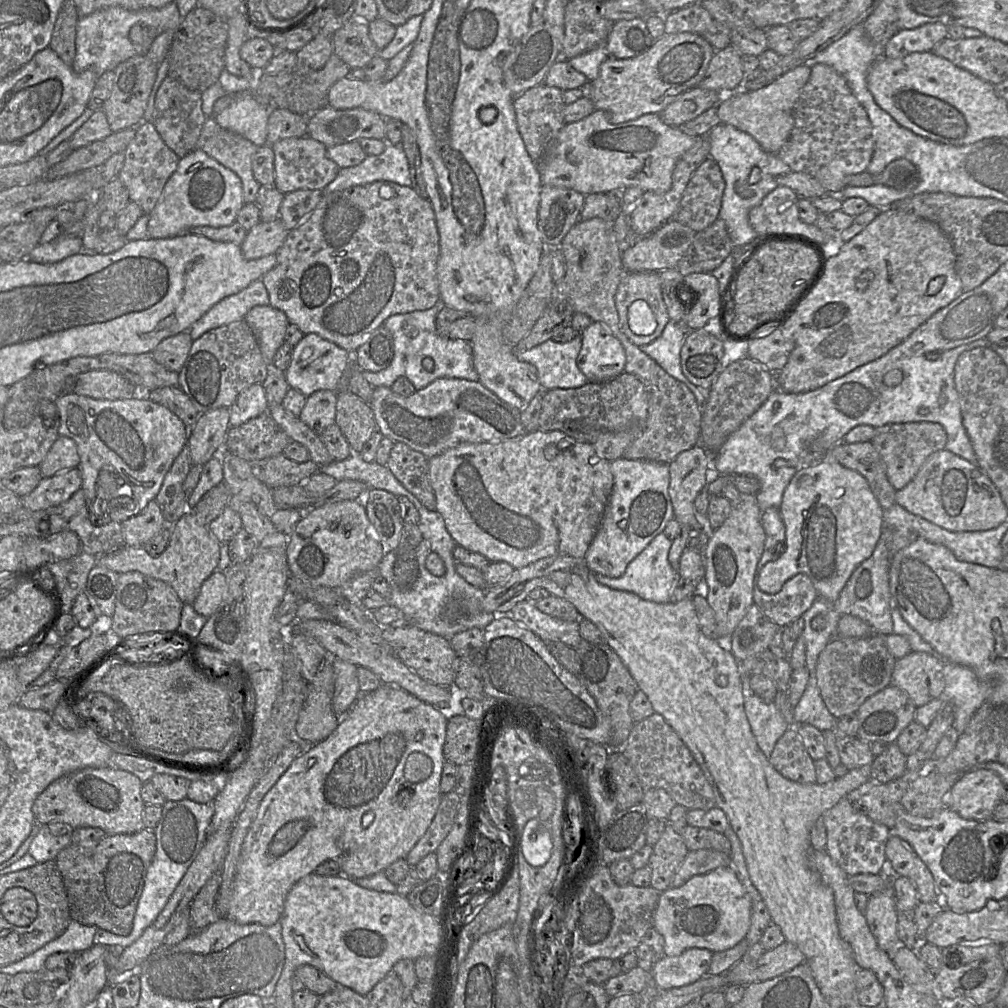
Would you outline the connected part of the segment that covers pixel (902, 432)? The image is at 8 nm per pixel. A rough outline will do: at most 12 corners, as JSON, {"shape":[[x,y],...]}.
{"shape":[[933,422],[886,424],[871,442],[898,491],[947,434]]}

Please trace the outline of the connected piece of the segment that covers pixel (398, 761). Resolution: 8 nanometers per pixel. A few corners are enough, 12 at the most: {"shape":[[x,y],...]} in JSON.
{"shape":[[360,694],[262,798],[225,919],[275,924],[327,860],[405,859],[448,714]]}

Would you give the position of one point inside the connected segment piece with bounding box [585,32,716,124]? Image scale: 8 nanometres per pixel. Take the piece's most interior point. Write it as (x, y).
(626, 89)

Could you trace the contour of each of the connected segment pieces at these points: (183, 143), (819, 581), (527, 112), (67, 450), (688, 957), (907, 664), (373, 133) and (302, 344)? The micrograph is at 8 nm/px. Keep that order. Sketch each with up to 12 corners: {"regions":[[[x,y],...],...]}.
{"regions":[[[167,76],[151,123],[179,158],[197,148],[201,93]],[[832,460],[798,469],[786,548],[761,571],[803,573],[835,602],[886,527],[868,481]],[[541,83],[515,96],[517,126],[538,165],[565,125],[563,91]],[[58,436],[38,466],[42,477],[78,468],[75,442]],[[690,948],[652,966],[660,990],[703,977],[713,952]],[[925,652],[897,659],[892,685],[919,707],[941,698],[943,663]],[[329,105],[307,117],[307,136],[327,148],[386,138],[385,118]],[[317,334],[294,346],[284,371],[305,396],[335,390],[349,353]]]}

